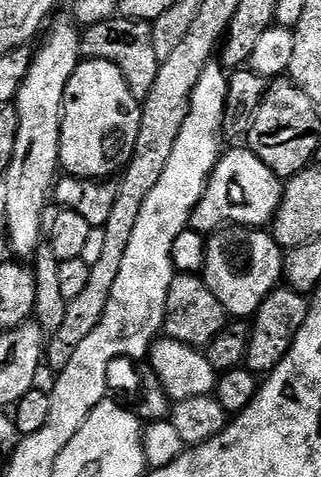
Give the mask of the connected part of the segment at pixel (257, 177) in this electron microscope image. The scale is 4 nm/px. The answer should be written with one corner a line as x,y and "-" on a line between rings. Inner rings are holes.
231,151
222,156
215,166
214,173
207,180
207,188
199,204
191,212
190,226
200,233
215,231
222,223
240,223
243,229
263,229
275,218
275,211
279,207
279,199
283,196
283,188
279,176
272,175
268,167
250,151

